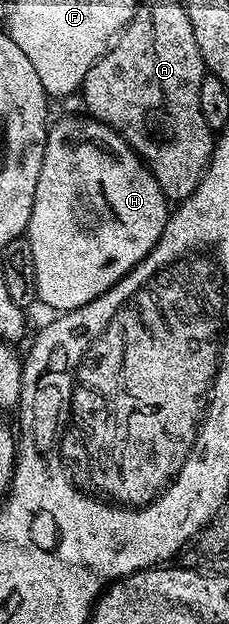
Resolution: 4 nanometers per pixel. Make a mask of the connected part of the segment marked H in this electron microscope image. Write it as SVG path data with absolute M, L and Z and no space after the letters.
M83 117L83 119L62 119L58 124L51 126L46 133L44 145L44 161L40 165L40 181L36 181L36 201L32 201L32 217L26 227L25 238L32 245L32 261L36 265L36 289L38 299L46 302L54 313L80 309L80 305L88 305L96 297L100 297L112 285L124 278L160 241L160 233L164 233L168 218L168 200L166 194L160 189L156 177L150 172L149 167L142 162L142 158L129 147L122 135L116 134L108 125L98 119Z

